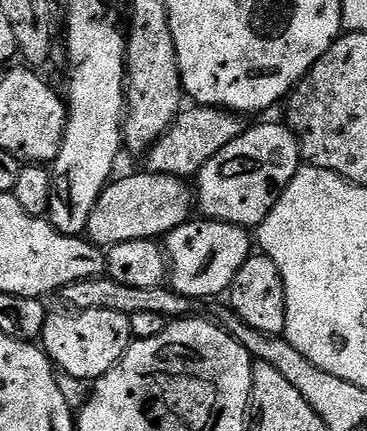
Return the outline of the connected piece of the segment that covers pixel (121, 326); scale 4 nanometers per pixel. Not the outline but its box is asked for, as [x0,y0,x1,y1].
[40,309,133,383]

